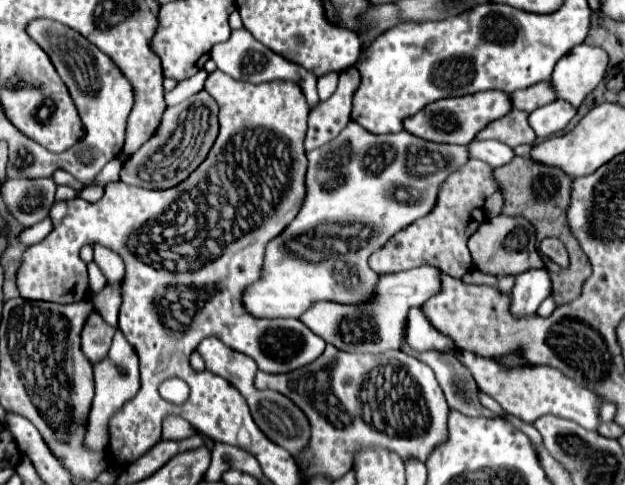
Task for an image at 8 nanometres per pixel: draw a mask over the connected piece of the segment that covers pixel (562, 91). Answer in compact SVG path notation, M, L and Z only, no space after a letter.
M576 45L554 67L550 85L558 99L580 107L584 97L600 83L608 65L608 55L600 47Z

